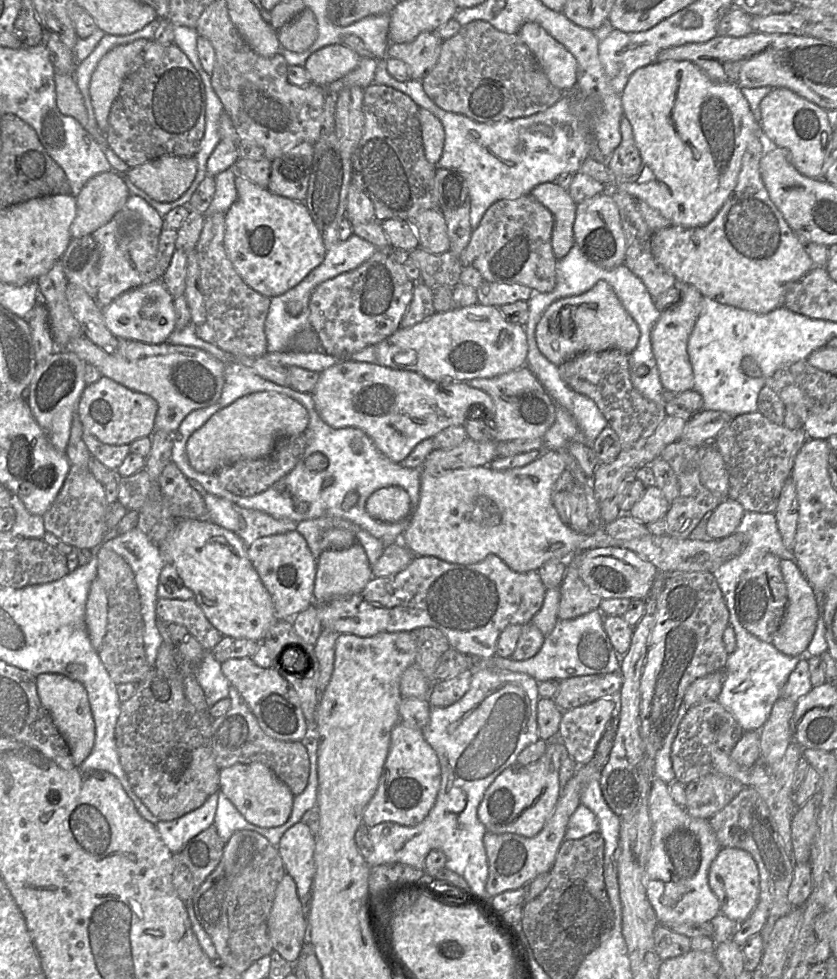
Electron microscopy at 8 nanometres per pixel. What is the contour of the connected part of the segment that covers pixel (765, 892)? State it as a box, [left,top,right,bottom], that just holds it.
[709,786,795,919]

